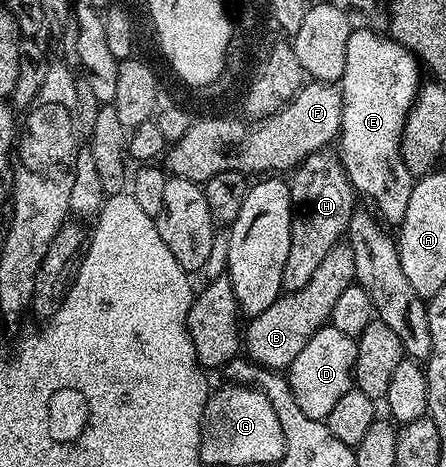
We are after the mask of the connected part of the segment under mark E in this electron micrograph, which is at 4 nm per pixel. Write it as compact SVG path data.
M359 26L352 30L349 45L345 45L345 73L341 80L343 113L337 140L338 156L351 182L351 190L356 196L370 197L377 207L376 214L387 225L402 223L405 209L409 209L409 193L413 193L415 184L409 169L405 169L399 146L407 114L418 94L419 71L419 60L390 34L378 35Z

